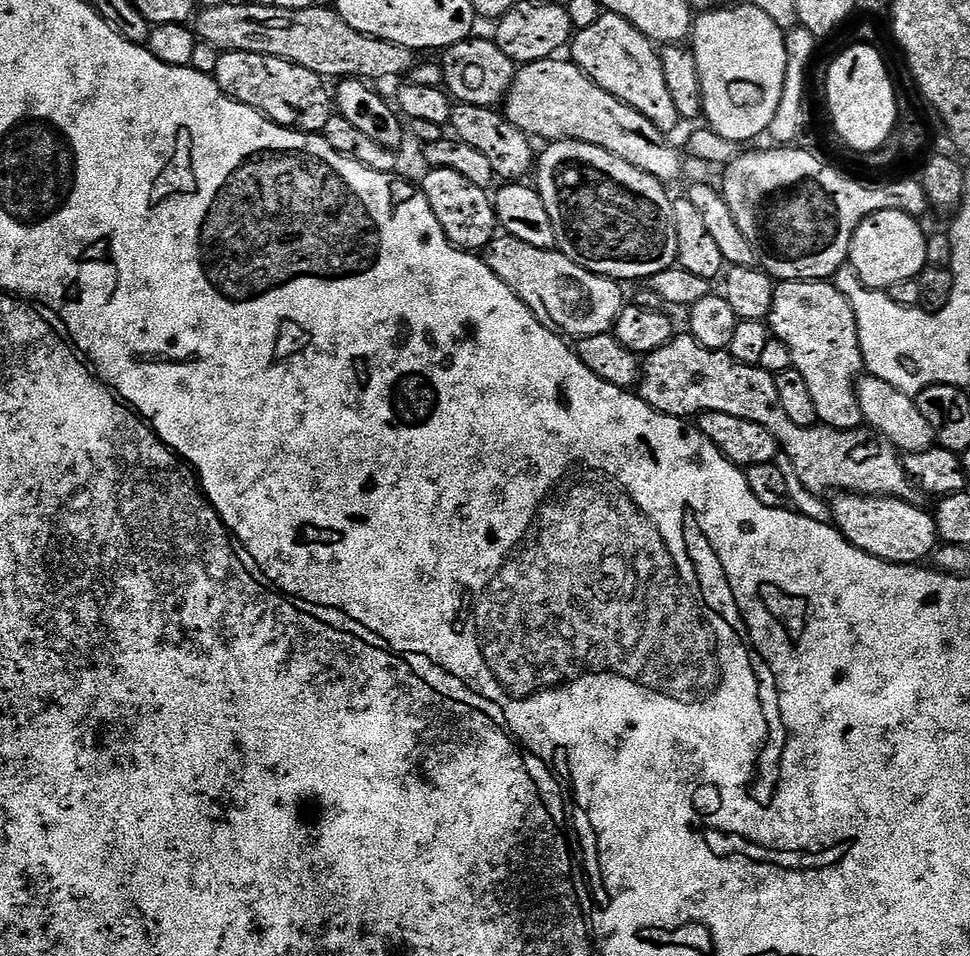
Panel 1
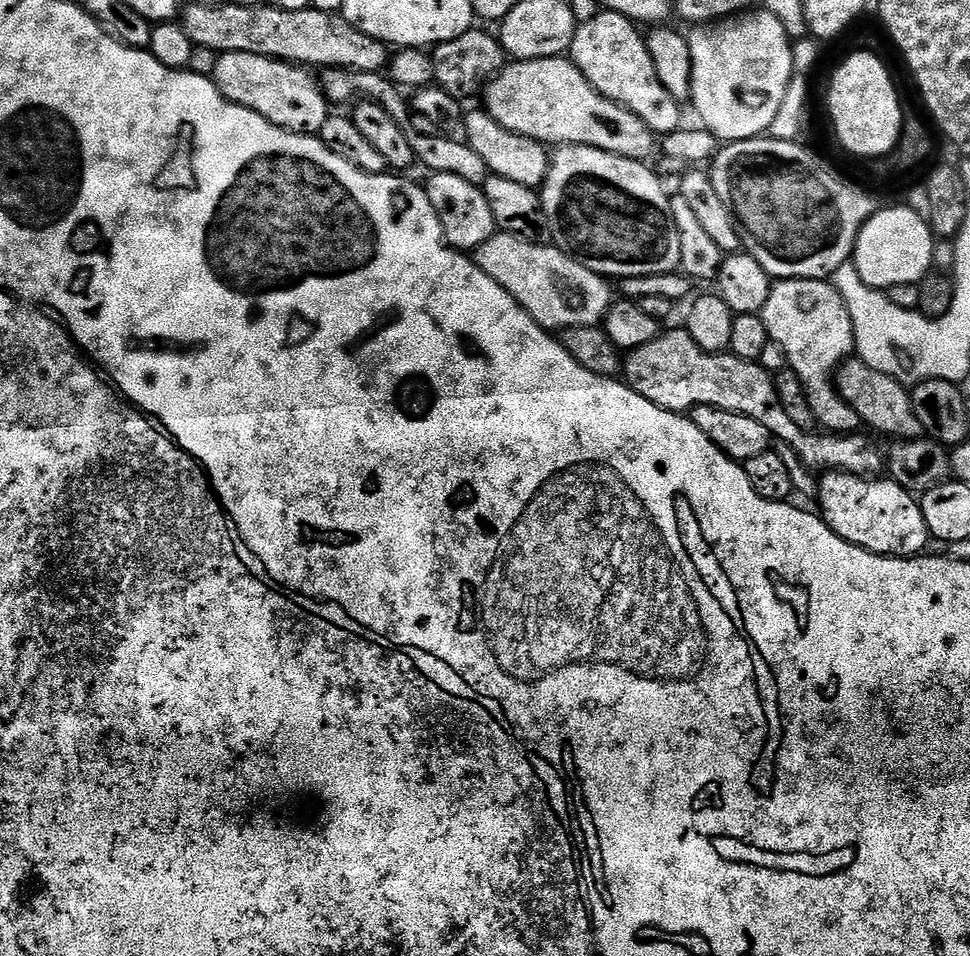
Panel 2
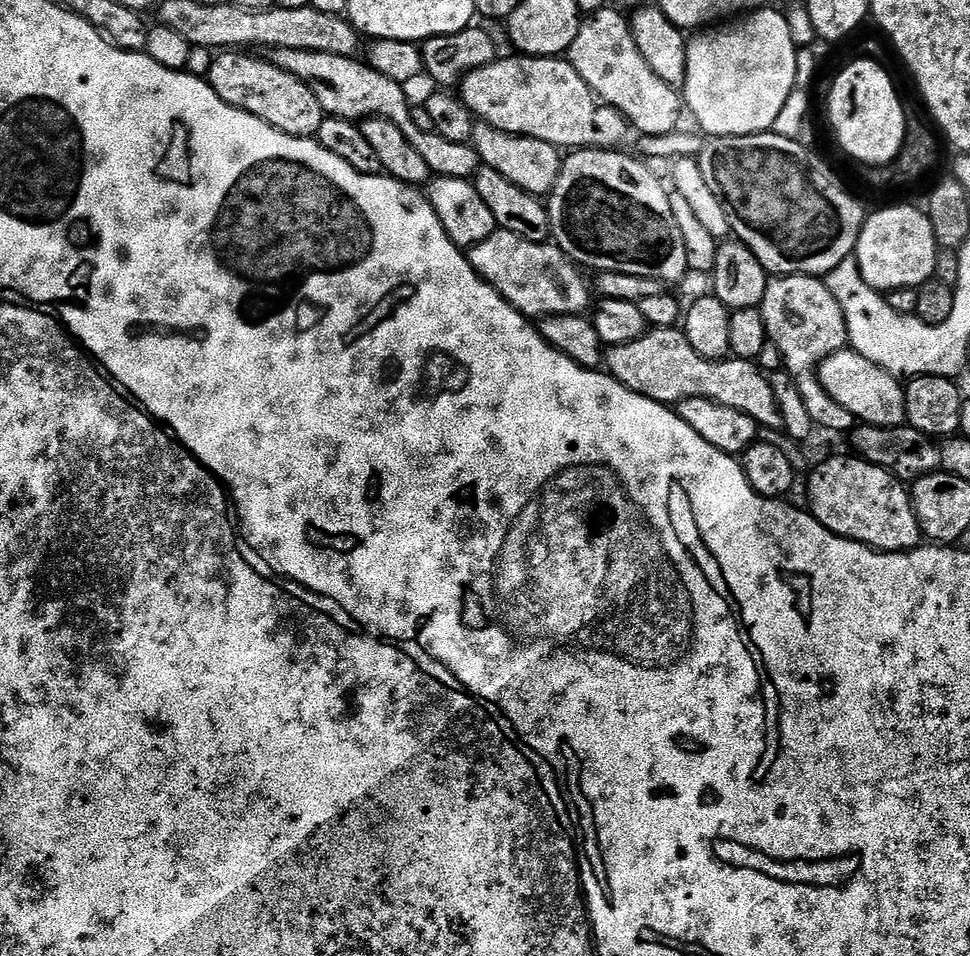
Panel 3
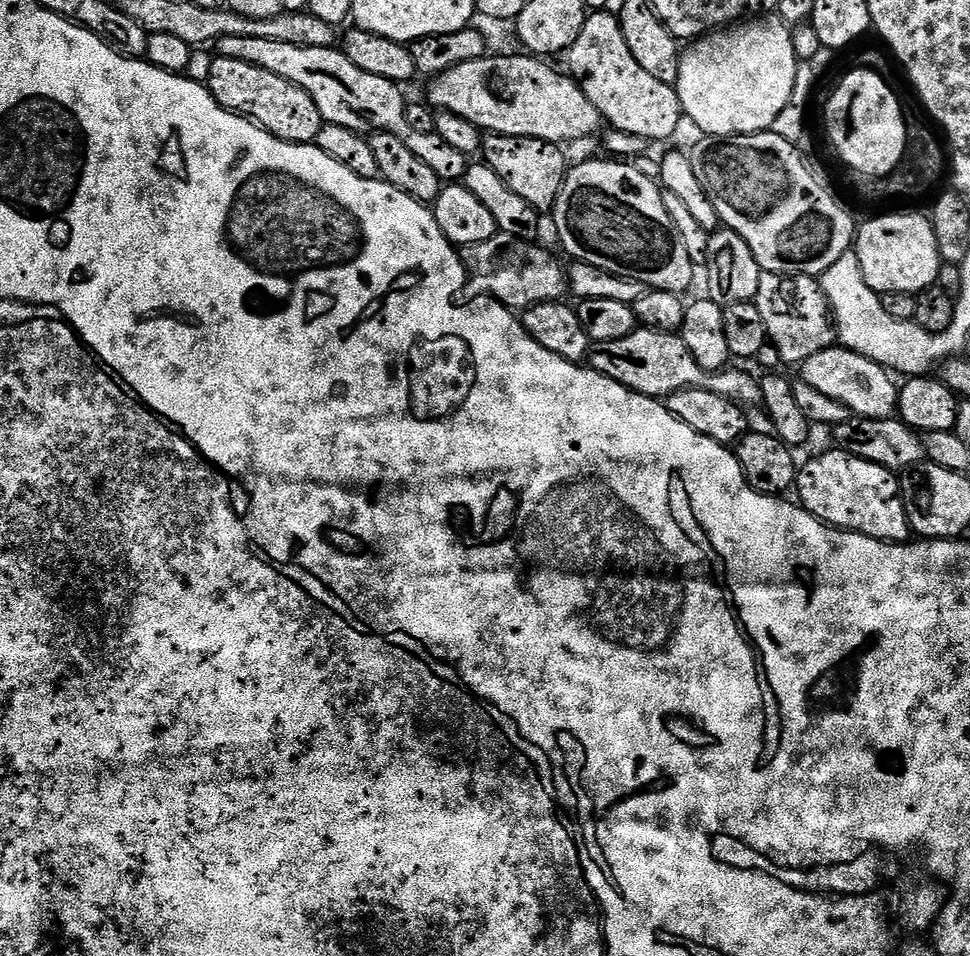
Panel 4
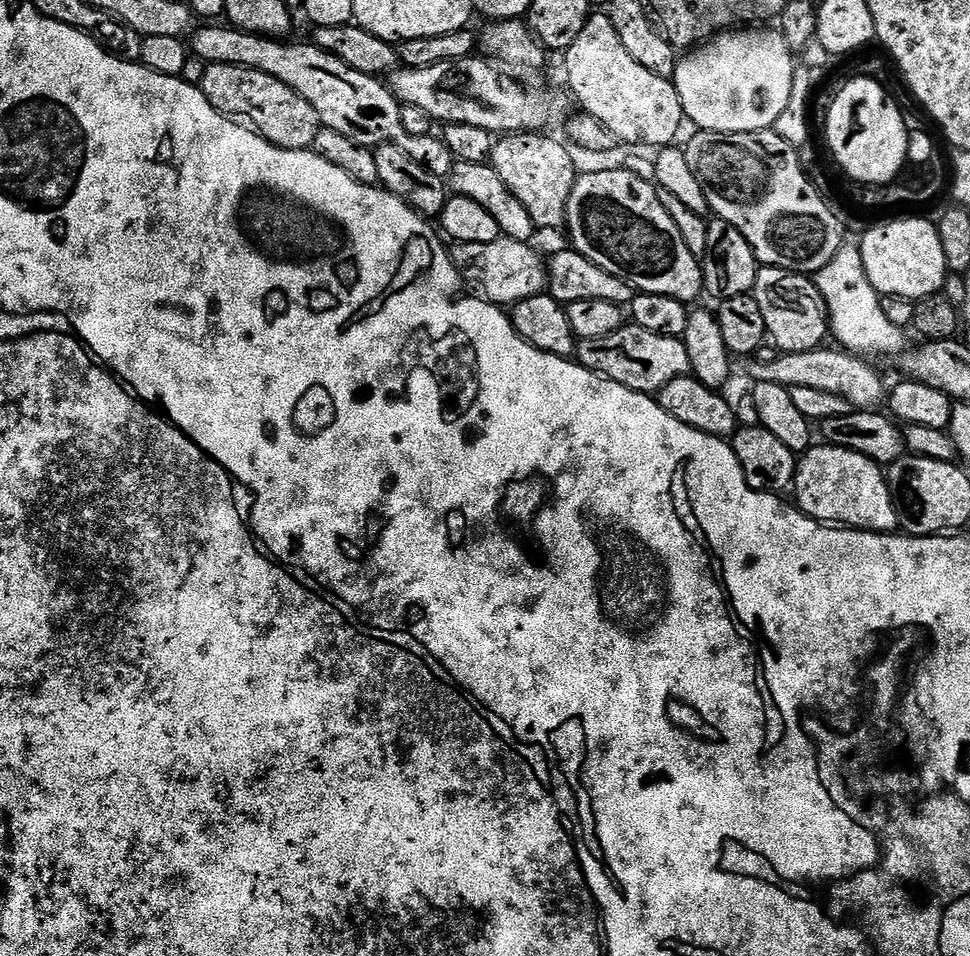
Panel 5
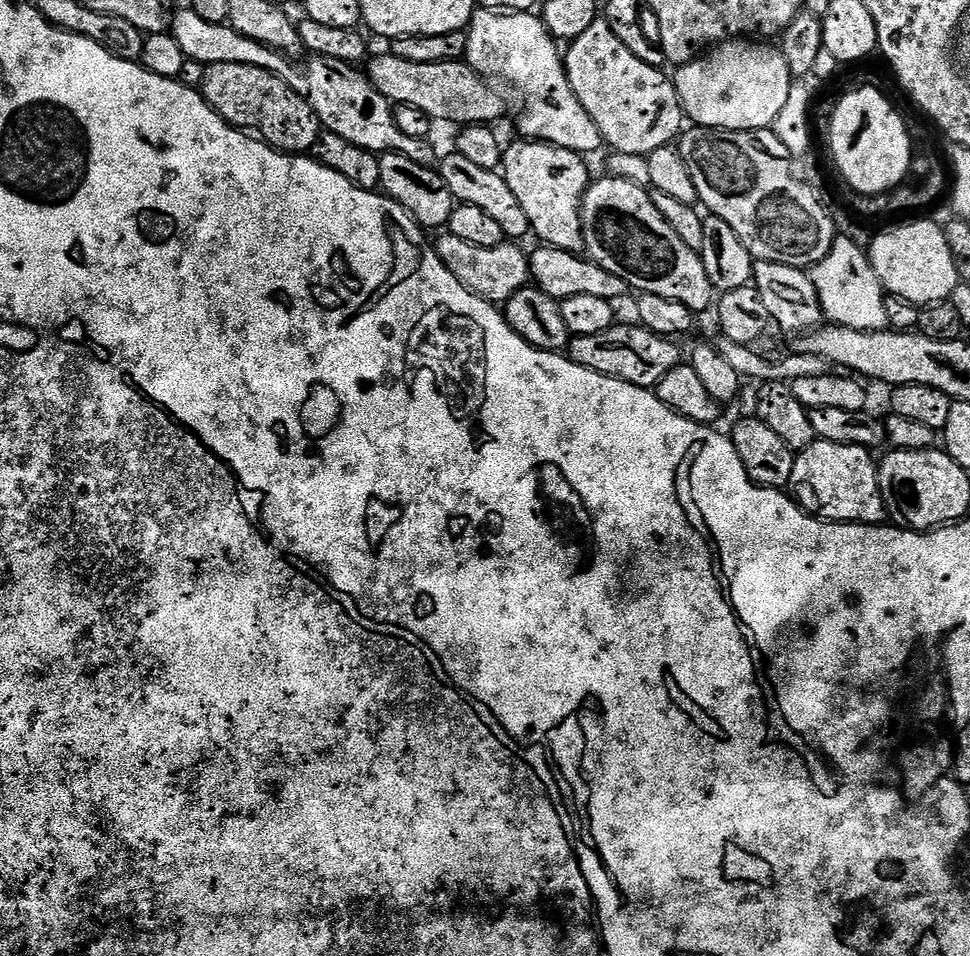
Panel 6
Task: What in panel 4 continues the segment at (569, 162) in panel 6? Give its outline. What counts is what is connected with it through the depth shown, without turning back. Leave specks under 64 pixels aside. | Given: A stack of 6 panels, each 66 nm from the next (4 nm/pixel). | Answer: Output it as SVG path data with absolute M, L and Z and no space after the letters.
M488 134L482 140L482 160L489 164L514 190L514 194L526 198L530 206L537 210L551 210L556 205L558 194L564 185L564 177L570 167L569 161L564 161L565 149L559 144L551 144L549 140L539 140L529 136L498 136Z

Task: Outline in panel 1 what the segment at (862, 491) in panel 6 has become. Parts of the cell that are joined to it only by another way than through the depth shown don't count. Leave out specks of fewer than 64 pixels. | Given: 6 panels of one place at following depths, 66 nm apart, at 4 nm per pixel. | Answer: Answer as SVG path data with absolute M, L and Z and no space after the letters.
M846 492L831 501L832 524L854 547L874 558L891 564L919 565L938 547L936 517L931 511L923 512L918 505L908 503L912 502L899 496L857 496Z

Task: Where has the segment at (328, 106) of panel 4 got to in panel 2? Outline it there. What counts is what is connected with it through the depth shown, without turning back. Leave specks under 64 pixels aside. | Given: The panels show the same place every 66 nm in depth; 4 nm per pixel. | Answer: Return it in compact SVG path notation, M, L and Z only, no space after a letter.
M325 68L322 72L322 87L324 95L333 105L344 103L347 105L349 102L355 101L357 97L373 100L374 103L382 105L390 114L390 118L394 118L394 122L398 122L398 126L402 126L402 134L406 134L410 146L414 146L417 161L421 165L424 163L428 167L429 173L454 174L457 178L466 178L466 182L481 186L488 181L490 173L486 162L482 162L482 157L463 139L452 134L438 136L418 134L418 130L414 130L409 101L400 97L401 89L387 75L378 72L351 72L348 68Z

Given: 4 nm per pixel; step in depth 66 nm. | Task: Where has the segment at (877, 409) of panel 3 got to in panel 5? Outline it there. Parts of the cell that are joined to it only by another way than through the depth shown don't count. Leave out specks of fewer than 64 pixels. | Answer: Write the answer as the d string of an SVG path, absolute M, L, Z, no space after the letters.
M821 346L805 352L786 352L771 363L752 358L747 361L748 372L755 382L778 382L790 389L806 386L810 390L818 390L831 396L845 396L856 410L872 410L883 405L886 400L886 384L884 388L883 378L864 361L867 359L836 346L828 347Z

